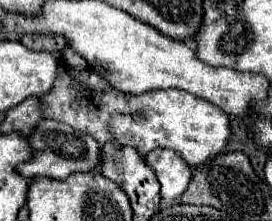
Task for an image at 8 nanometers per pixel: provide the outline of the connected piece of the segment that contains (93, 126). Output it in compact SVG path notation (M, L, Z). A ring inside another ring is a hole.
M62 68L54 88L40 98L46 104L46 118L88 132L100 146L104 142L134 146L142 156L154 148L172 148L190 166L198 166L224 152L230 140L228 116L212 102L182 90L156 90L140 96L120 94L92 70ZM136 112L142 114L142 120L132 118Z

